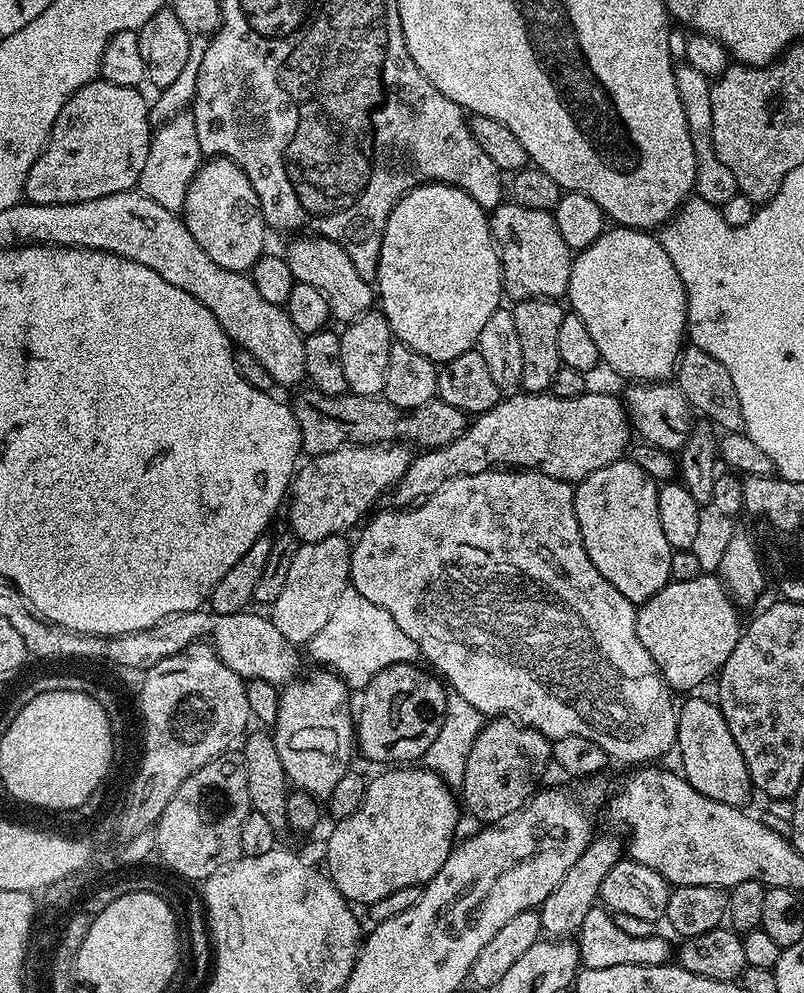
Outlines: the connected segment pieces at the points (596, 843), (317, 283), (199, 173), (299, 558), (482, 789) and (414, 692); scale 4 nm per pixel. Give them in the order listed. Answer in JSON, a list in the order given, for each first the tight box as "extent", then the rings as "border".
[{"extent":[538,835,626,938],"border":[[[597,835],[588,843],[586,850],[582,850],[582,858],[566,870],[566,878],[554,886],[551,894],[544,899],[538,911],[540,914],[540,927],[543,935],[548,938],[568,938],[579,932],[582,918],[590,914],[592,908],[597,907],[600,898],[600,887],[606,879],[606,874],[614,870],[614,866],[625,855],[626,848],[616,836]]]},{"extent":[286,234,374,321],"border":[[[300,234],[286,251],[286,259],[290,266],[290,274],[294,274],[297,284],[314,286],[328,300],[328,310],[333,321],[357,320],[364,312],[369,311],[374,304],[374,288],[369,281],[354,270],[354,262],[350,262],[350,254],[325,236],[315,234]]]},{"extent":[182,158,266,273],"border":[[[208,158],[201,163],[190,182],[190,190],[186,190],[182,219],[190,234],[194,234],[194,242],[226,270],[251,273],[254,262],[265,255],[266,225],[258,194],[254,194],[250,178],[232,160]]]},{"extent":[270,535,352,645],"border":[[[343,535],[322,538],[318,542],[301,543],[286,573],[286,587],[270,605],[270,618],[278,632],[294,645],[308,644],[326,626],[344,588],[349,587],[352,574],[352,550]]]},{"extent":[462,718,551,826],"border":[[[496,718],[485,723],[466,758],[462,804],[467,815],[469,812],[474,819],[481,820],[481,825],[491,826],[519,812],[537,791],[536,783],[550,768],[551,758],[551,743],[538,730],[525,728],[511,718]]]},{"extent":[354,663,448,766],"border":[[[415,663],[390,665],[362,689],[364,697],[360,708],[358,704],[358,723],[354,728],[359,755],[361,752],[366,759],[380,764],[376,766],[400,766],[423,757],[430,742],[438,738],[438,730],[442,730],[448,701],[445,685],[428,672]]]}]

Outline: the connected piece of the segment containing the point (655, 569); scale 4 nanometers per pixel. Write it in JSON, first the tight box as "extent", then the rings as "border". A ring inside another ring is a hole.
{"extent":[572,458,674,606],"border":[[[621,458],[610,466],[602,466],[602,470],[594,470],[594,474],[575,485],[572,501],[590,562],[598,566],[598,574],[602,574],[602,578],[622,594],[622,598],[639,606],[669,584],[674,550],[670,542],[666,542],[666,534],[662,534],[662,522],[658,522],[658,484],[640,466],[629,458]]]}

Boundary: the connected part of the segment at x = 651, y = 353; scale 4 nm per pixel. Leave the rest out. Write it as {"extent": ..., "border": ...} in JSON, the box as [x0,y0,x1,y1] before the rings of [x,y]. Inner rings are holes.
{"extent":[566,227,688,382],"border":[[[609,227],[593,244],[575,253],[566,293],[571,311],[577,312],[598,346],[601,361],[609,364],[628,382],[664,382],[676,371],[676,361],[686,344],[688,327],[688,299],[670,262],[670,254],[651,231],[639,228]]]}

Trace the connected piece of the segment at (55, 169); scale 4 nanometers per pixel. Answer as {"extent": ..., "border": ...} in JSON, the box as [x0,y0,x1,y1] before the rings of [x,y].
{"extent":[23,78,154,204],"border":[[[97,78],[82,86],[62,106],[62,114],[54,122],[40,156],[30,166],[30,174],[24,183],[23,199],[30,204],[73,204],[94,198],[106,198],[106,194],[133,191],[140,183],[142,166],[146,166],[146,154],[150,154],[150,142],[154,124],[149,119],[149,101],[144,101],[139,87],[127,88]]]}

